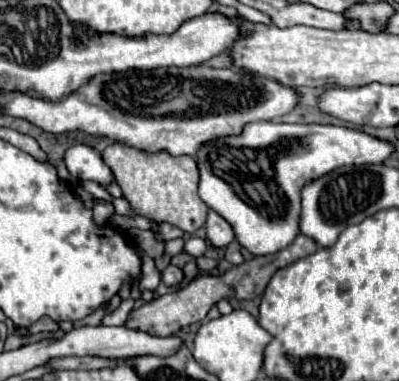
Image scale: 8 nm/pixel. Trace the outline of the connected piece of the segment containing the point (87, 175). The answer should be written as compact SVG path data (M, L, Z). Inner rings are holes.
M74 145L66 151L66 167L72 177L78 181L94 181L102 187L108 187L114 181L112 169L100 159L100 155L86 145Z

